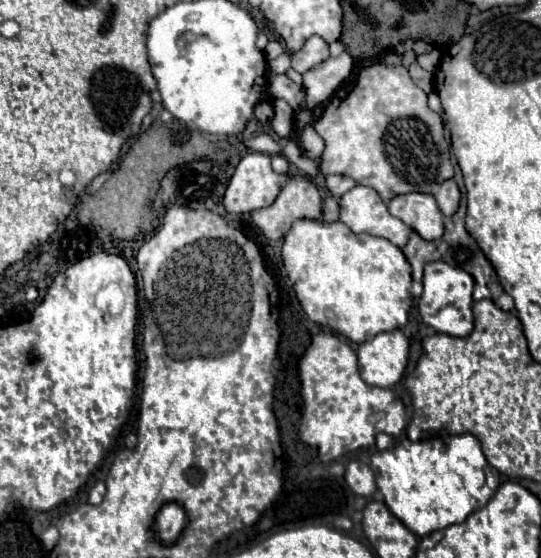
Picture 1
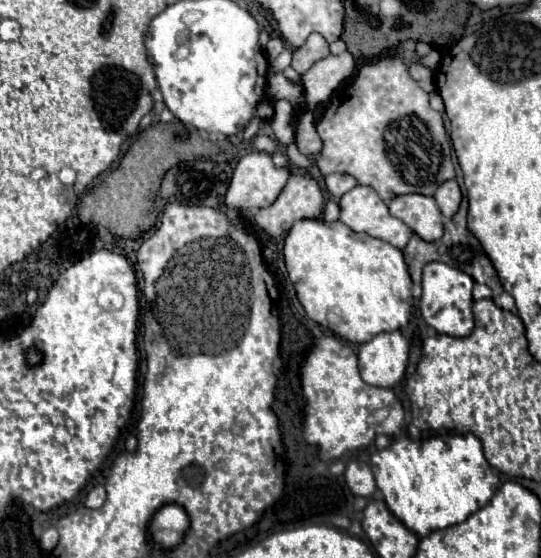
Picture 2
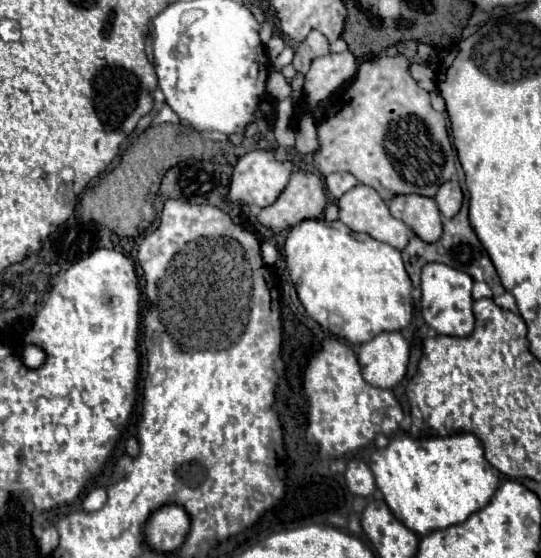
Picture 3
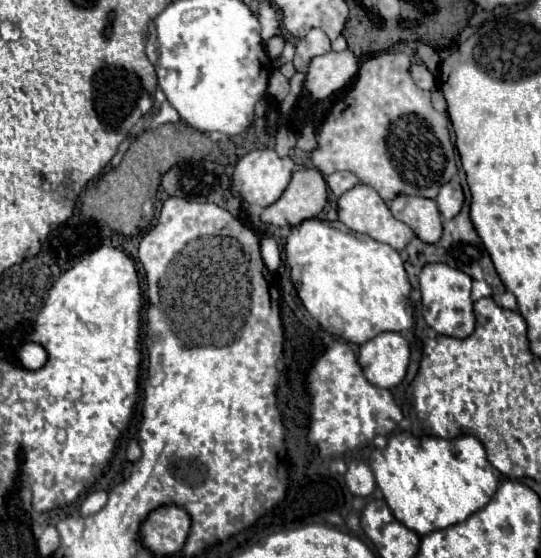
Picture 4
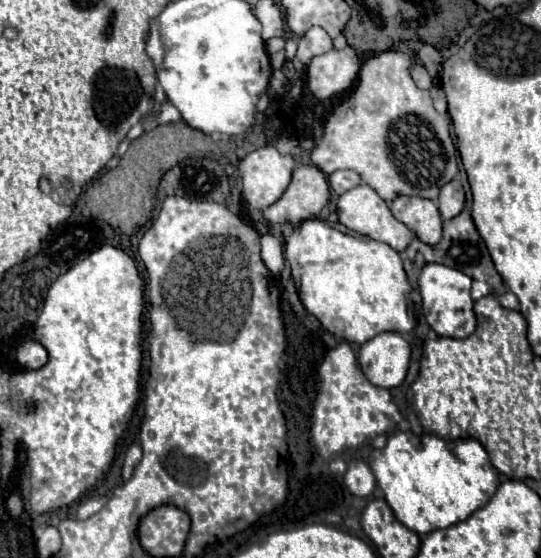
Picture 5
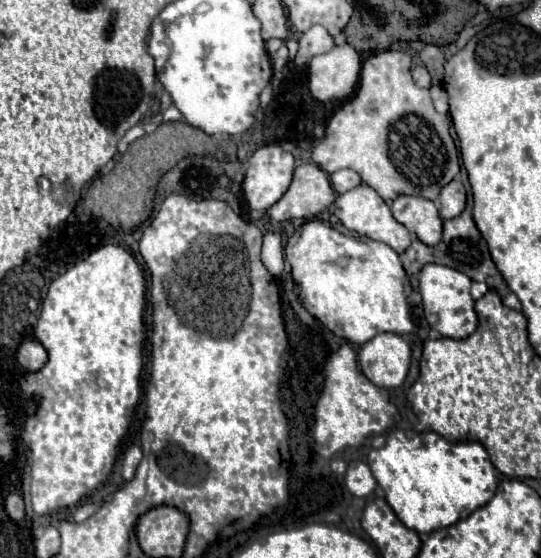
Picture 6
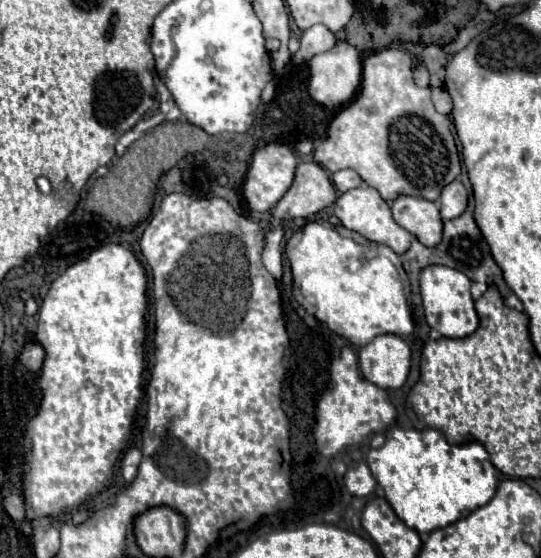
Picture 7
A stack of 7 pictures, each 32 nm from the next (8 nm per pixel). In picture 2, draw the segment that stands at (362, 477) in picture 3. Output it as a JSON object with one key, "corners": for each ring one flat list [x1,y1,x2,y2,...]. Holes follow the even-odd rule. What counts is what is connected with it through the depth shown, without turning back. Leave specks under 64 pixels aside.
{"corners":[[352,460,346,466,346,484,348,488,358,494,358,496,372,496,372,492,376,490,376,482,374,482,374,474,370,470,370,466,366,462,356,462]]}

